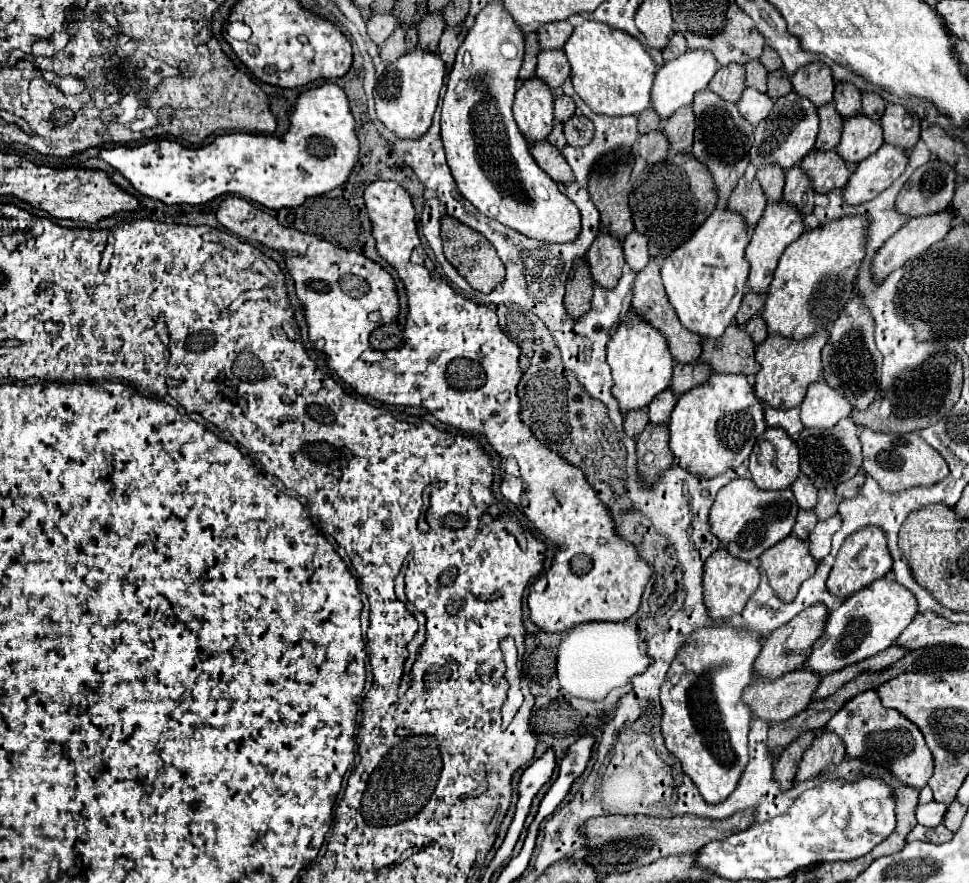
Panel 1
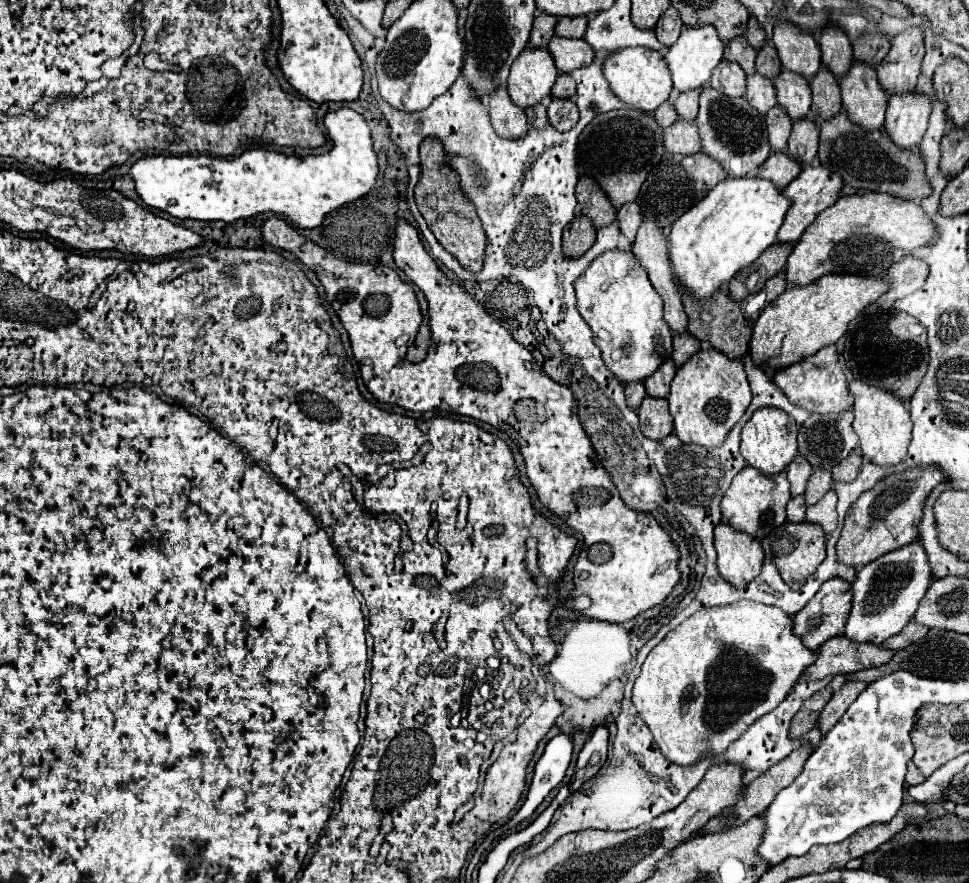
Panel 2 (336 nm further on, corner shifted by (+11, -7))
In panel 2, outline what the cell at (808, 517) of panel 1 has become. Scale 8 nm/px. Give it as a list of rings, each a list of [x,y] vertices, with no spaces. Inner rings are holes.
[[[797,496],[797,498],[791,498],[789,504],[787,504],[787,520],[789,522],[803,522],[805,520],[805,500],[803,496]]]

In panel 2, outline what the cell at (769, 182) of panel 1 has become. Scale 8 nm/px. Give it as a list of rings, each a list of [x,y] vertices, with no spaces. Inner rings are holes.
[[[775,106],[767,112],[765,116],[765,124],[767,124],[767,132],[769,132],[769,144],[771,144],[771,152],[783,152],[783,148],[787,146],[787,138],[791,134],[791,120],[785,114],[783,108]]]

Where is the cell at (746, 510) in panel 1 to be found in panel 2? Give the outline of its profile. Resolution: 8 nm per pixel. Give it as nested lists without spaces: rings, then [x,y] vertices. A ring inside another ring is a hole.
[[[745,466],[731,482],[731,486],[727,488],[723,500],[721,500],[721,514],[723,514],[723,522],[729,524],[733,530],[739,532],[747,532],[749,536],[761,540],[765,538],[769,532],[773,532],[773,528],[781,526],[785,522],[785,506],[789,502],[789,482],[785,472],[777,474],[777,476],[763,476],[759,470]]]

